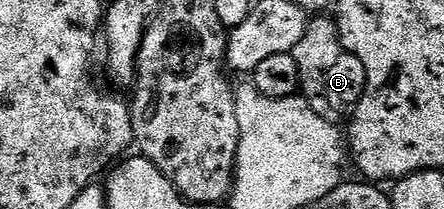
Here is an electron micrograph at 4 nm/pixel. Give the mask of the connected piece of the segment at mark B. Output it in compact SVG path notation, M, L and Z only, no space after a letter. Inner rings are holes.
M315 17L308 22L305 37L297 41L291 50L293 61L297 61L299 89L302 98L327 122L339 125L354 112L367 87L365 65L353 53L344 51L339 36L339 24L334 18Z

